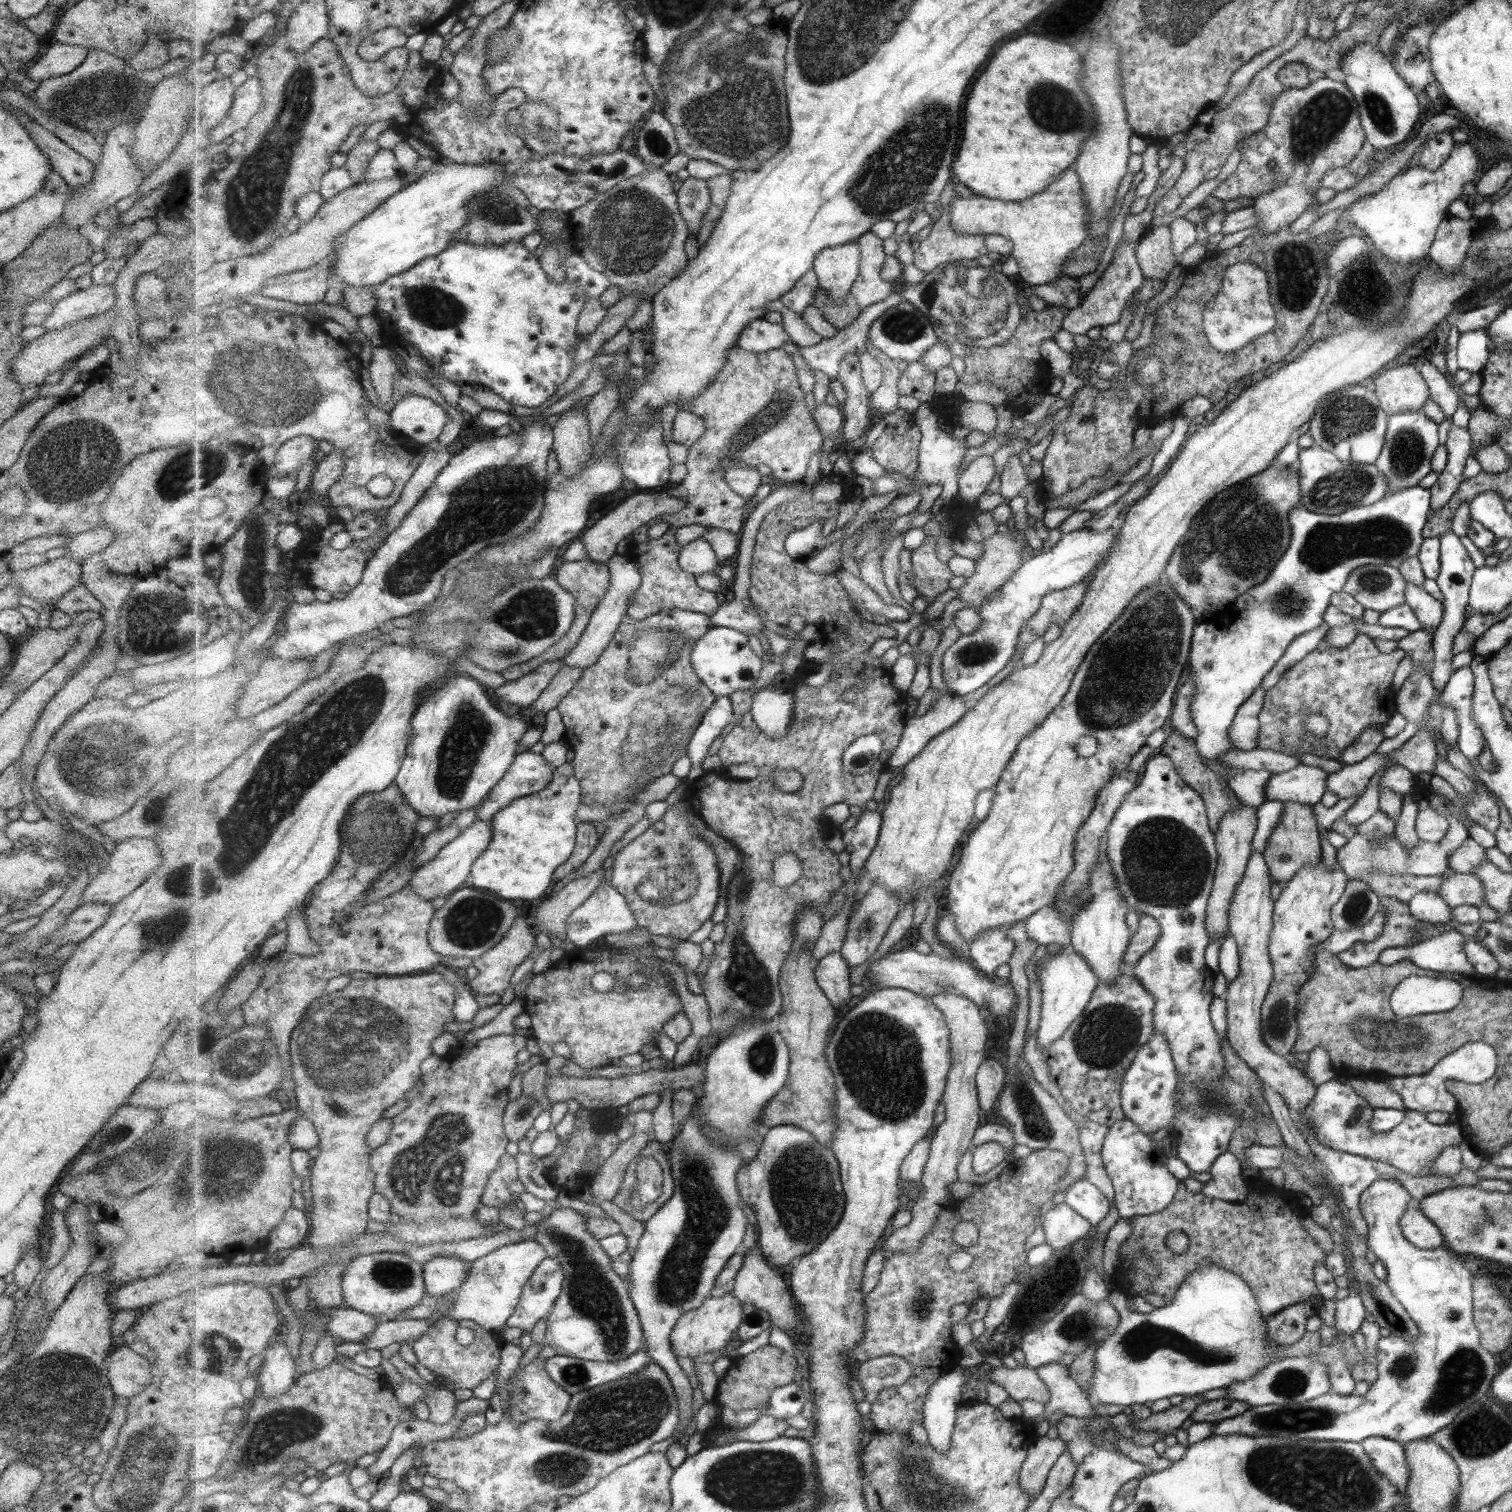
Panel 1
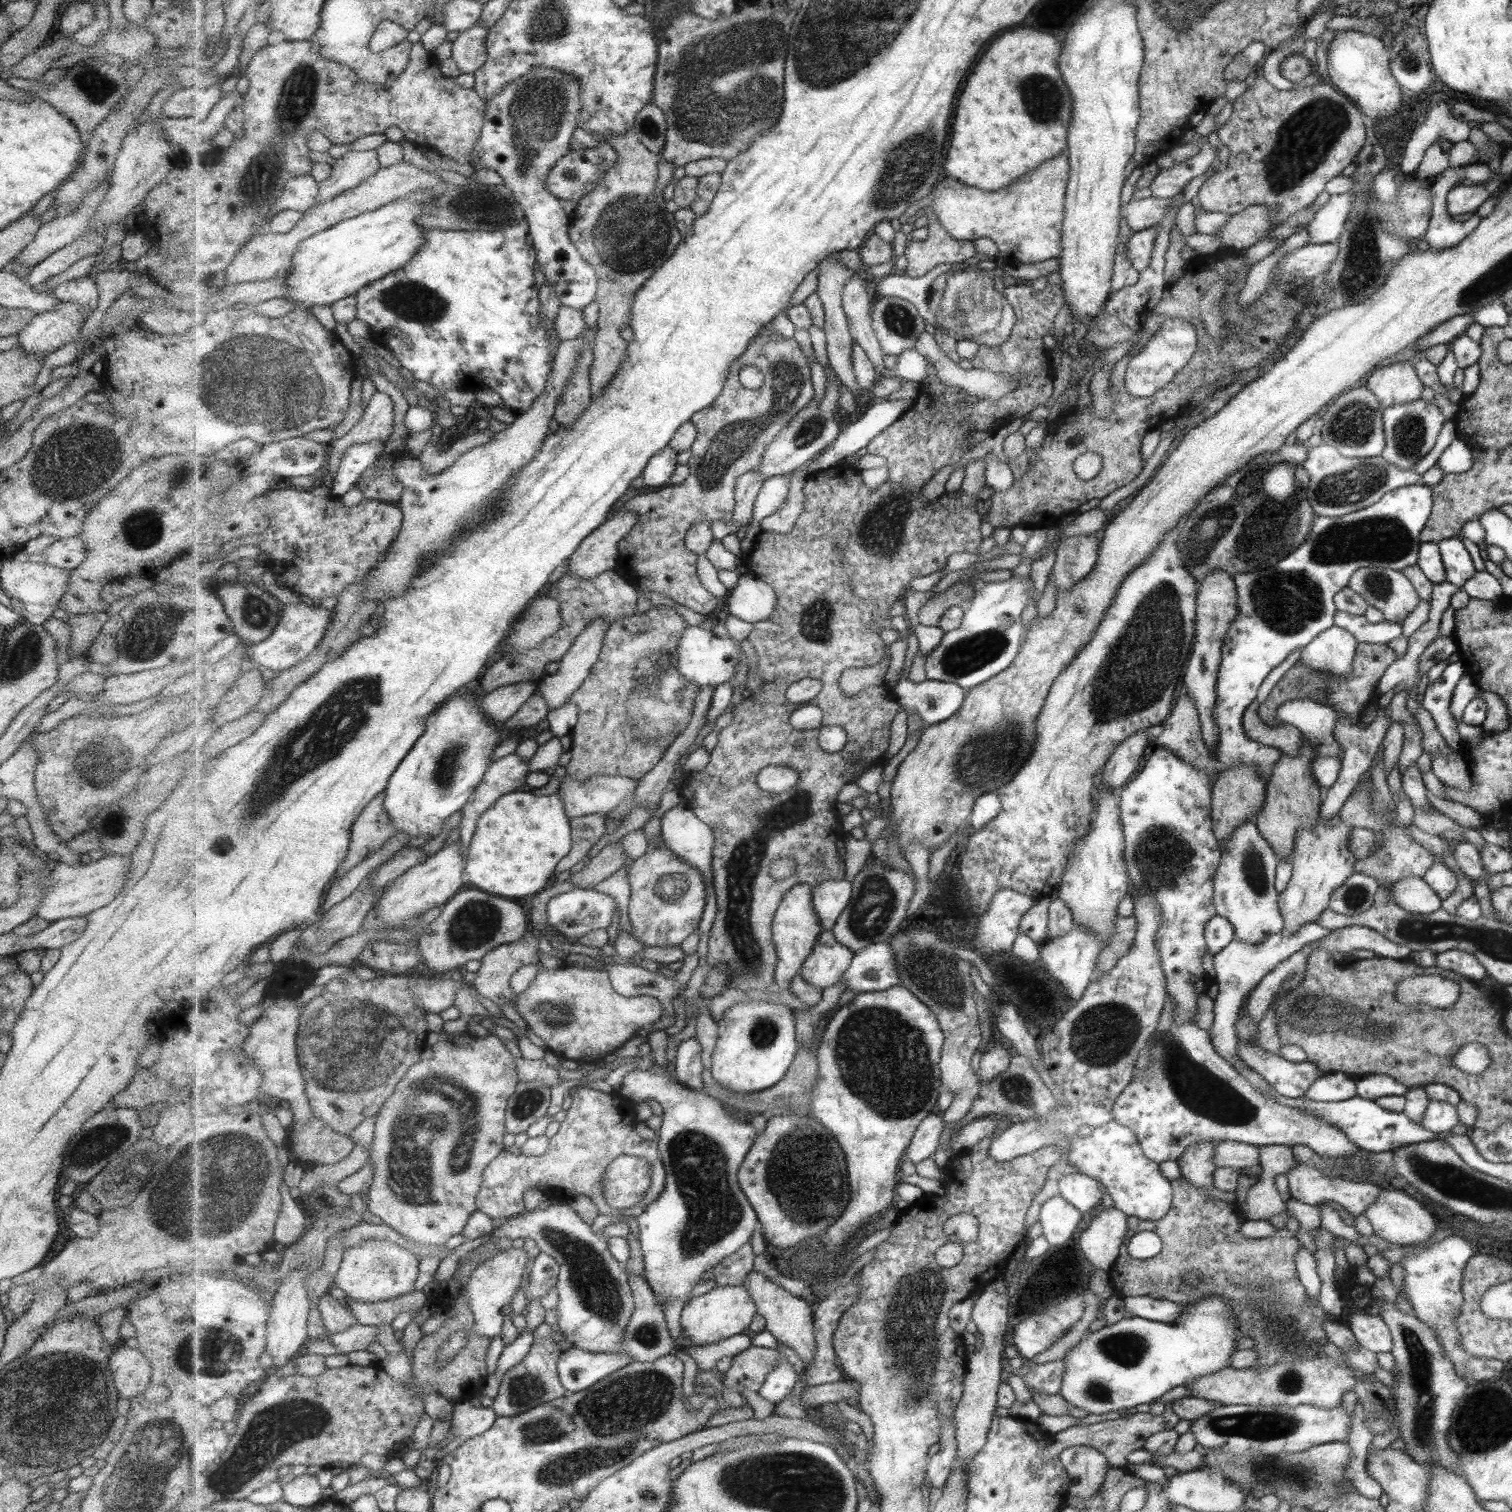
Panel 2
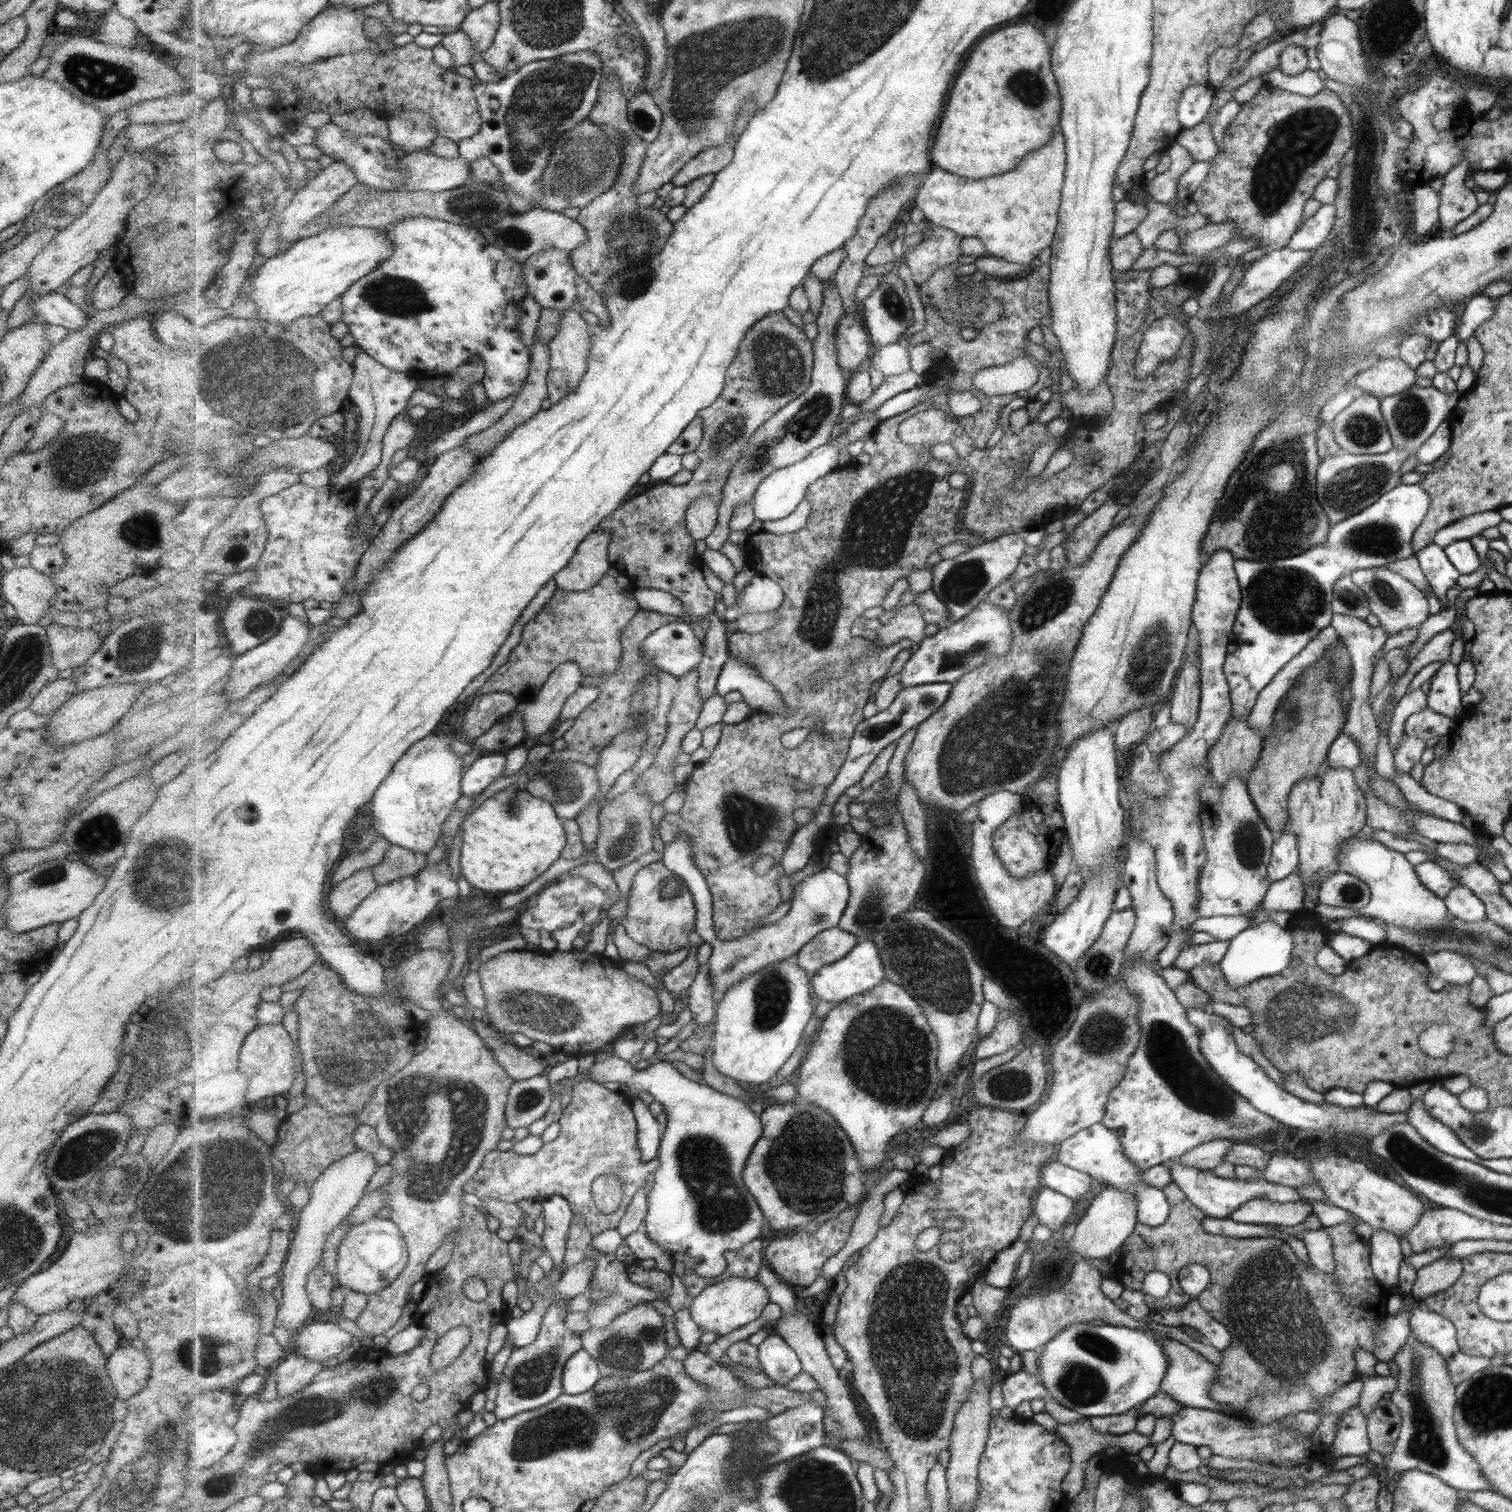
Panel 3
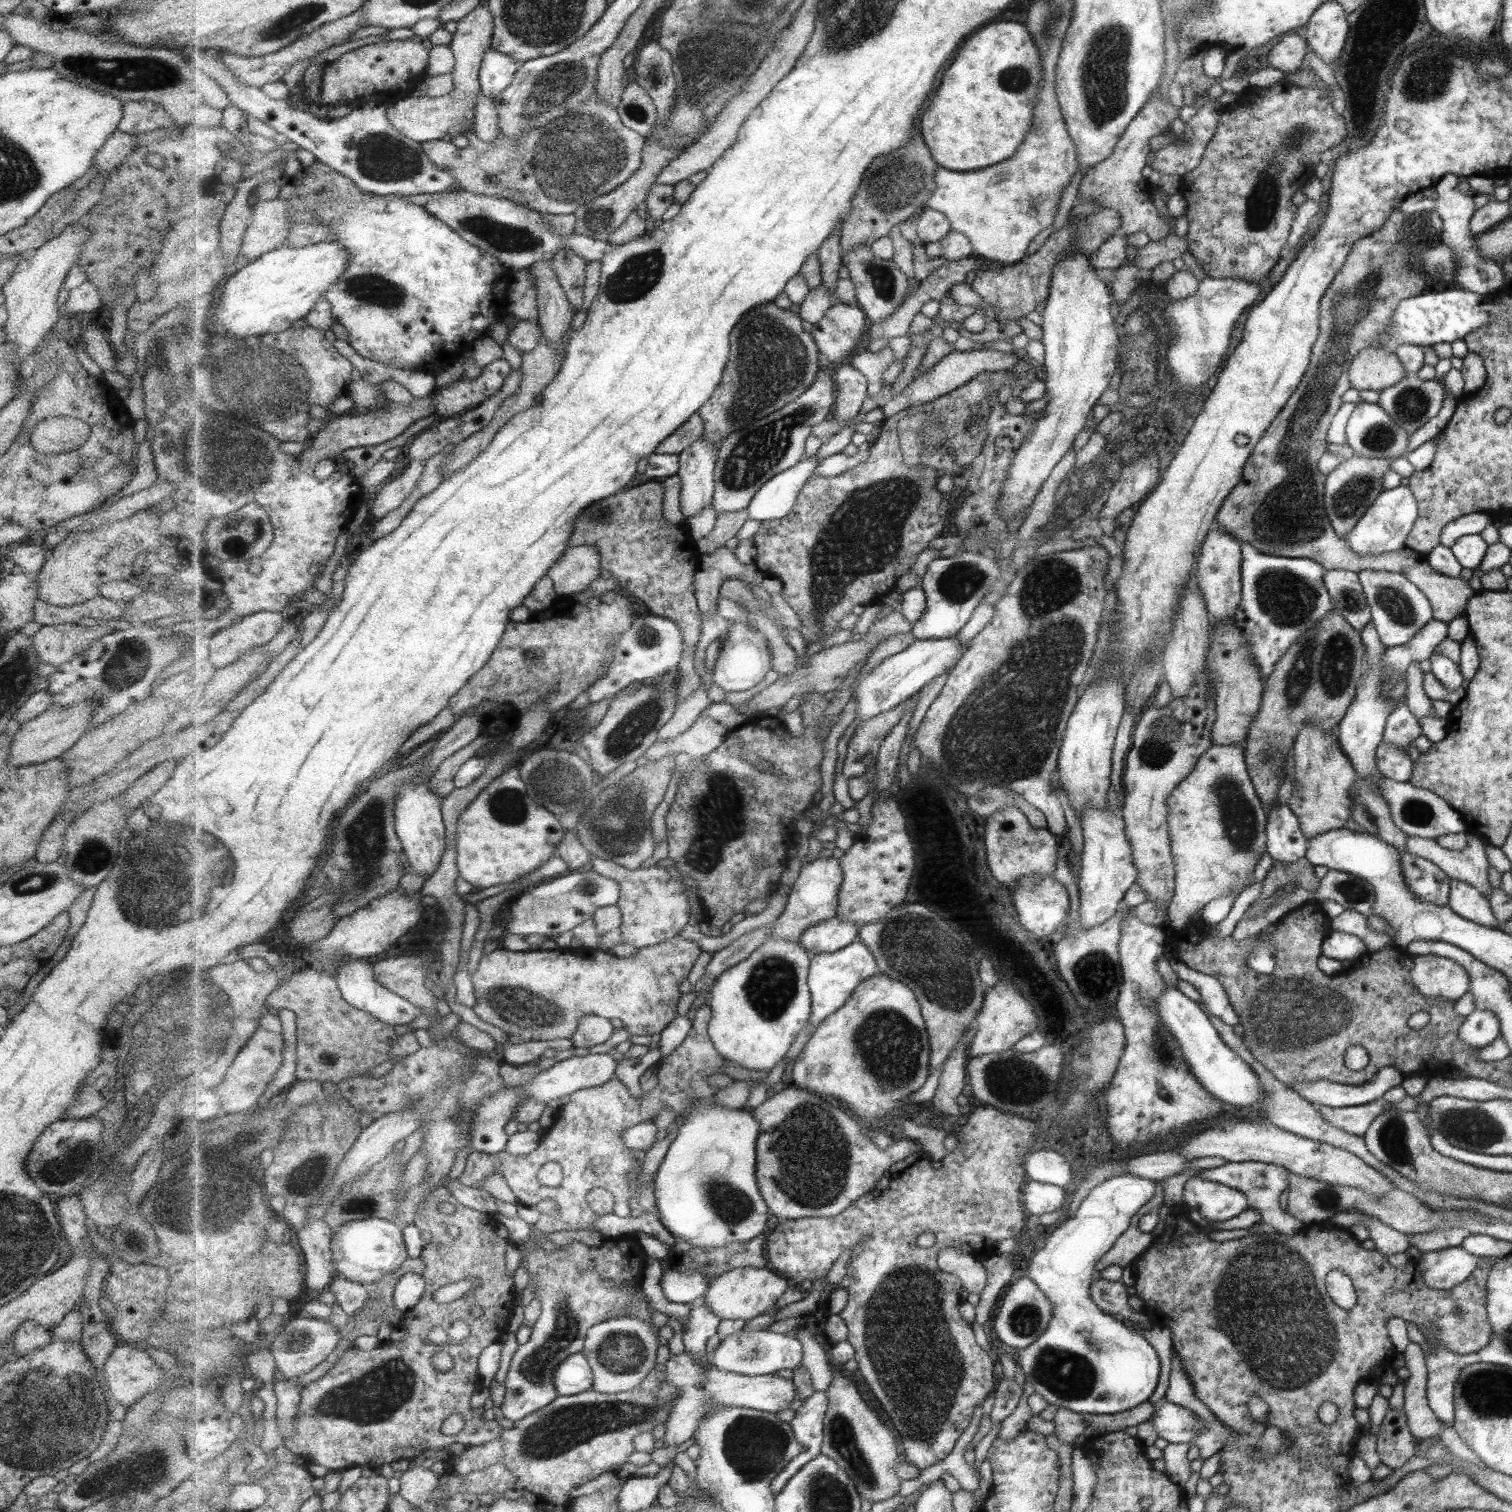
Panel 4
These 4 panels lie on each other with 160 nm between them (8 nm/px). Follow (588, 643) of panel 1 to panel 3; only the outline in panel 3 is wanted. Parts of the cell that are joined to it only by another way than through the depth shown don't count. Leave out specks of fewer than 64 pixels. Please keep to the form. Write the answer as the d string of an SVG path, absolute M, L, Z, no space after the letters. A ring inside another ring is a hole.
M566 662L558 666L532 702L520 703L516 712L524 716L528 736L537 738L549 730L563 712L563 706L571 694L581 688L584 679L579 663Z

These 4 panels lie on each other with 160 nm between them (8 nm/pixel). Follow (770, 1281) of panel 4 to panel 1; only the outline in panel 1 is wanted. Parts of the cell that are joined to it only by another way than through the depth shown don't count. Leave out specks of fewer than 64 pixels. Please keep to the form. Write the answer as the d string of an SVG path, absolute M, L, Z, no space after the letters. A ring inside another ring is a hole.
M731 1293L725 1297L711 1296L703 1303L703 1307L688 1312L679 1320L670 1339L674 1353L693 1359L708 1352L724 1350L734 1338L733 1332L737 1332L743 1322L743 1306L745 1304Z

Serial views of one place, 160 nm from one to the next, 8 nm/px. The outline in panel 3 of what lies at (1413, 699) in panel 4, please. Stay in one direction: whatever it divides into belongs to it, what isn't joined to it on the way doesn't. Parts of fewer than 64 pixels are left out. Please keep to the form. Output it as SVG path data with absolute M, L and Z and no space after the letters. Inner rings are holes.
M1430 708L1418 710L1410 714L1403 722L1404 736L1429 740L1434 736L1445 736L1453 732L1456 720L1451 720L1442 714L1433 712Z

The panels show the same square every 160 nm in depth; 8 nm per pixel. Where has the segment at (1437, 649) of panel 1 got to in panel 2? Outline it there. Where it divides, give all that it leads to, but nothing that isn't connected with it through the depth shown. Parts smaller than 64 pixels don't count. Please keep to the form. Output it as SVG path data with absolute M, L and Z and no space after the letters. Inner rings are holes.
M1457 537L1441 539L1438 543L1438 549L1441 553L1441 561L1446 573L1446 582L1462 588L1469 580L1475 570L1469 560L1469 554L1461 546Z

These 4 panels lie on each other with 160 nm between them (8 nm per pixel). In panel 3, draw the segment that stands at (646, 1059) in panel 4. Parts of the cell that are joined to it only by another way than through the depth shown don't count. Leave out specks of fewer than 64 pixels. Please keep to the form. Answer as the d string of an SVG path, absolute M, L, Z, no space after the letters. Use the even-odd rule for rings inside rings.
M636 1096L631 1098L634 1105L634 1113L638 1120L638 1143L645 1161L655 1160L659 1156L660 1144L664 1133L657 1118L651 1114L648 1106Z

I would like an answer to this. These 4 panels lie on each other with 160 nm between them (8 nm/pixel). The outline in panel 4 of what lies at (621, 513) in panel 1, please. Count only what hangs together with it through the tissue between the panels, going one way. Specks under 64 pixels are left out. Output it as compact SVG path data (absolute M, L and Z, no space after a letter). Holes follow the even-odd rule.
M570 546L548 575L554 580L557 596L563 598L586 592L592 582L601 578L601 569L601 555L596 546Z

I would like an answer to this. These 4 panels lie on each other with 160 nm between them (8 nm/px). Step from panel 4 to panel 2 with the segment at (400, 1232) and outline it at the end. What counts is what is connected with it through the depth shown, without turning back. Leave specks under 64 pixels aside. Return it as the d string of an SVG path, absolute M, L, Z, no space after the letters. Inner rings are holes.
M368 1240L343 1254L340 1269L336 1274L335 1286L343 1290L349 1299L357 1302L379 1303L410 1294L419 1278L420 1259L407 1248L401 1248L390 1240Z

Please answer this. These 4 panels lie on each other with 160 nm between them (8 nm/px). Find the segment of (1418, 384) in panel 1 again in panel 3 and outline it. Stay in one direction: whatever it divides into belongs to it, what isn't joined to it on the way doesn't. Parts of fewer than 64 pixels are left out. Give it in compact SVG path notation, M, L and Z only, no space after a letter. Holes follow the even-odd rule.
M1397 357L1381 360L1363 372L1357 373L1351 383L1364 394L1382 398L1405 392L1415 385L1417 374Z

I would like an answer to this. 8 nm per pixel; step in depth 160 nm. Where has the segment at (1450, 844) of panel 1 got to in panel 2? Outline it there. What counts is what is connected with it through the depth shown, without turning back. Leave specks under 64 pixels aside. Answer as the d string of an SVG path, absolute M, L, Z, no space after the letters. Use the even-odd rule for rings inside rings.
M1401 793L1401 795L1390 794L1391 798L1393 798L1394 812L1396 814L1394 825L1380 831L1382 840L1379 850L1375 850L1373 854L1356 861L1354 868L1356 872L1362 872L1374 878L1377 883L1383 882L1384 884L1397 882L1400 878L1405 878L1406 876L1423 877L1426 870L1435 862L1433 856L1428 851L1425 851L1423 846L1411 842L1409 836L1405 836L1405 827L1412 824L1413 808L1411 807L1411 802L1404 793Z

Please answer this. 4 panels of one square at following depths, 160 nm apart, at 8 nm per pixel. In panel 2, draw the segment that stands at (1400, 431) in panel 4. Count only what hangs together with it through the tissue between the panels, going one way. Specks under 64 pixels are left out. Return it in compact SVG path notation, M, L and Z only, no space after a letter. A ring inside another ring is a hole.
M1365 386L1340 394L1320 412L1316 431L1321 434L1321 442L1332 448L1339 448L1343 456L1371 459L1385 450L1385 434L1382 430L1382 405L1375 400L1374 393Z

